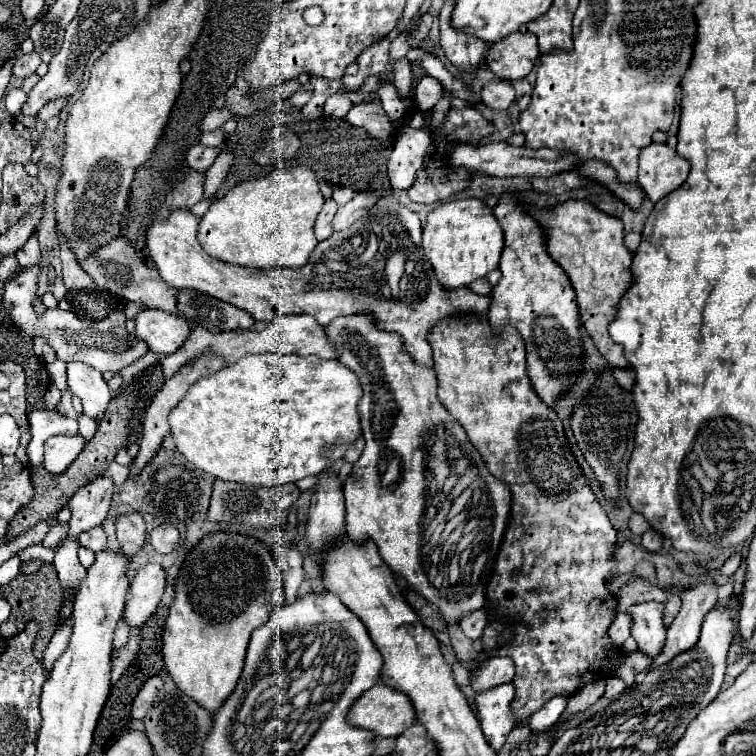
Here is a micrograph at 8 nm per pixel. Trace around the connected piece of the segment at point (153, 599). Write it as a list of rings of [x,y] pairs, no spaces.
[[[156,563],[138,569],[126,593],[126,605],[124,605],[126,625],[140,627],[156,611],[164,591],[164,579],[166,579],[164,569]]]

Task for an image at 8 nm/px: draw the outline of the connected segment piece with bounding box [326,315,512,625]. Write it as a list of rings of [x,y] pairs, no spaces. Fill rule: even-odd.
[[[354,315],[334,319],[326,327],[326,335],[338,347],[340,361],[356,373],[362,387],[358,407],[366,447],[344,481],[346,533],[354,541],[374,541],[390,569],[402,575],[416,593],[438,605],[444,621],[454,625],[462,613],[480,609],[486,603],[488,573],[494,571],[496,555],[506,533],[512,501],[510,489],[490,475],[462,425],[440,403],[434,369],[414,363],[396,333],[378,331],[368,315]],[[452,457],[464,463],[454,469],[448,465]]]

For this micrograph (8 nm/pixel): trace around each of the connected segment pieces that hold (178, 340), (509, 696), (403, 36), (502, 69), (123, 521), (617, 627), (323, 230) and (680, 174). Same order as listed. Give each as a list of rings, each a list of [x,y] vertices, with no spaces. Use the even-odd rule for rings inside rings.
[[[142,311],[136,317],[136,337],[146,341],[150,351],[158,355],[172,355],[190,337],[192,325],[178,315],[166,311]]]
[[[498,685],[490,691],[482,691],[476,695],[478,721],[486,735],[486,741],[492,749],[500,749],[506,743],[508,733],[516,727],[516,717],[510,709],[514,701],[514,685]]]
[[[414,31],[400,33],[400,35],[392,41],[392,45],[390,45],[390,57],[392,57],[392,63],[396,63],[398,59],[402,59],[402,57],[410,51],[410,47],[408,47],[408,37],[410,37],[412,33],[414,33]]]
[[[516,31],[514,35],[494,43],[486,51],[486,61],[496,77],[516,81],[524,79],[534,69],[538,55],[536,35]]]
[[[126,513],[116,519],[116,537],[126,555],[138,555],[146,541],[146,523],[140,513]]]
[[[618,613],[614,623],[608,627],[608,635],[610,635],[610,645],[612,647],[622,647],[624,641],[630,637],[630,625],[632,625],[632,619],[628,613]]]
[[[328,199],[324,203],[324,209],[320,211],[320,215],[316,217],[316,225],[314,225],[314,235],[318,241],[326,241],[334,233],[332,231],[332,219],[334,219],[336,211],[338,211],[338,205],[332,199]]]
[[[650,143],[640,153],[638,183],[644,187],[648,199],[658,203],[674,189],[678,189],[690,171],[690,163],[670,149],[666,143]]]

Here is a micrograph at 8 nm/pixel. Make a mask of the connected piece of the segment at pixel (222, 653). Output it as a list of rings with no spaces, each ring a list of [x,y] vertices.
[[[208,533],[202,537],[192,551],[188,551],[176,585],[174,585],[174,601],[170,607],[170,615],[164,625],[164,665],[168,675],[174,679],[178,689],[192,697],[196,703],[214,713],[224,699],[234,691],[242,667],[244,655],[248,647],[248,639],[256,627],[268,621],[270,611],[284,603],[284,587],[282,573],[278,571],[278,563],[274,563],[274,553],[256,537],[246,537],[240,533]]]

